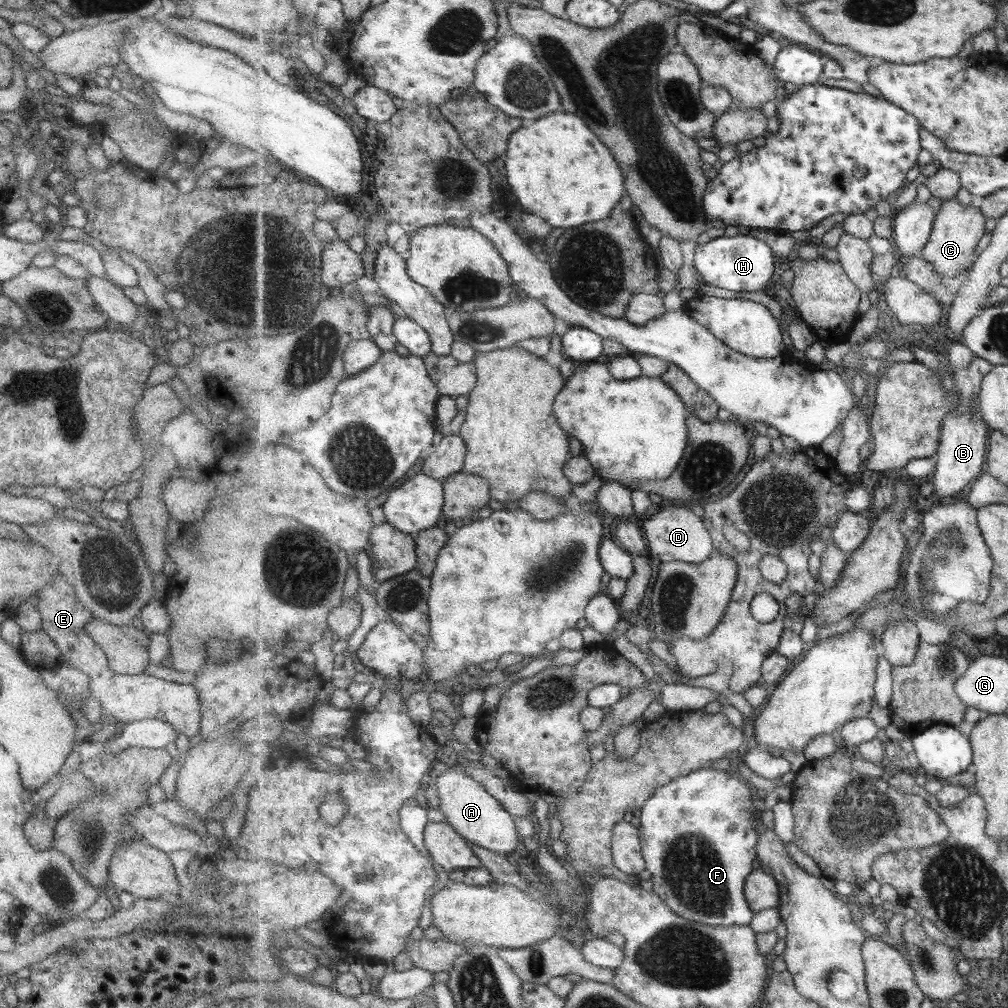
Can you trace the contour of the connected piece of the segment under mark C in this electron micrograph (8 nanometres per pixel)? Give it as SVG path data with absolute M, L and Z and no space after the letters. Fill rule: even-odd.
M944 199L936 212L934 231L927 246L920 252L919 257L927 259L935 265L944 277L957 277L965 268L973 266L977 258L973 255L977 244L985 236L985 222L987 217L980 209L979 203L972 202L969 206L963 205L957 199Z

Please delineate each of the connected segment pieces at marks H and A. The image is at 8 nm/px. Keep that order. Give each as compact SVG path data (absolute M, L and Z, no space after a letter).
M751 235L720 236L694 249L694 267L709 286L733 290L733 292L763 291L773 278L773 271L781 268L767 241Z
M462 762L443 770L437 776L435 788L440 799L440 811L447 823L469 843L475 843L487 850L507 855L517 848L522 838L517 834L514 816L496 800L473 775L463 767Z

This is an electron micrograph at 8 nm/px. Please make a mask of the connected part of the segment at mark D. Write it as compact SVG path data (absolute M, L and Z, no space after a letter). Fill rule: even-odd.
M669 508L669 510L654 510L644 519L642 524L648 548L652 554L663 558L678 560L688 563L702 563L709 560L716 551L714 539L704 523L703 517L687 508Z

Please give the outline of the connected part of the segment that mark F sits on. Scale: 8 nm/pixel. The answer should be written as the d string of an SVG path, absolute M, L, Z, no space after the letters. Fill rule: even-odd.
M707 766L659 787L641 810L640 840L655 894L687 920L709 926L750 925L756 913L746 899L746 882L758 867L761 812L751 802L749 783Z

